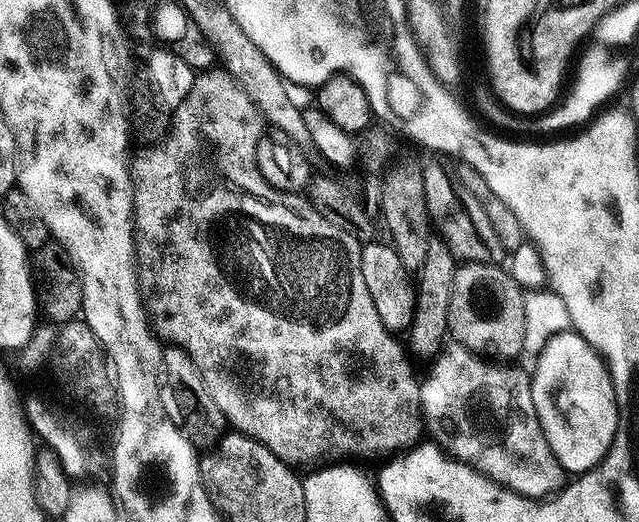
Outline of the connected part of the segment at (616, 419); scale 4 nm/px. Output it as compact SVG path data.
M552 340L545 344L544 350L534 359L536 370L530 375L533 404L539 408L539 423L547 432L549 448L563 463L563 469L568 472L582 472L592 470L596 462L600 462L607 455L607 447L611 447L615 435L619 432L621 411L619 399L613 396L611 374L607 371L607 364L598 350L592 350L582 340L563 342Z

